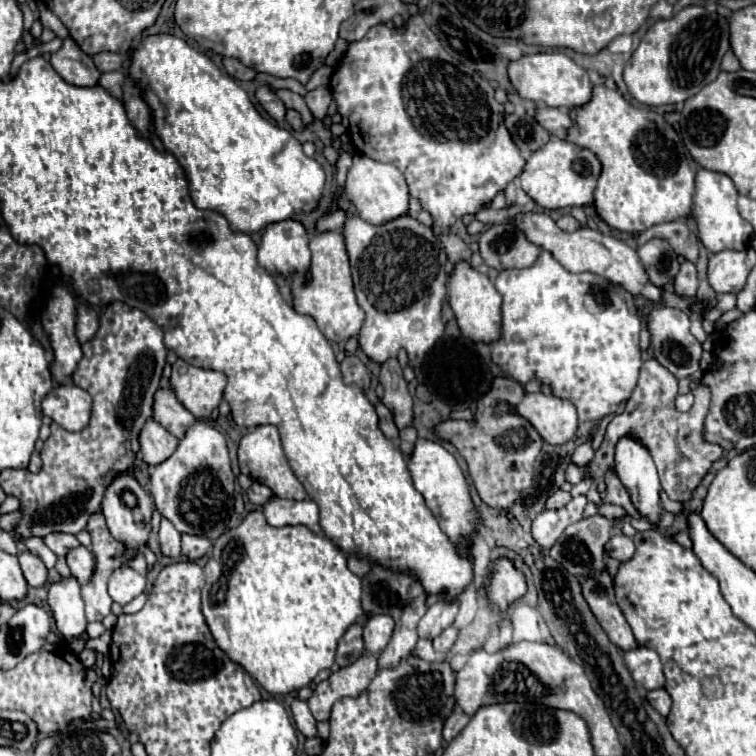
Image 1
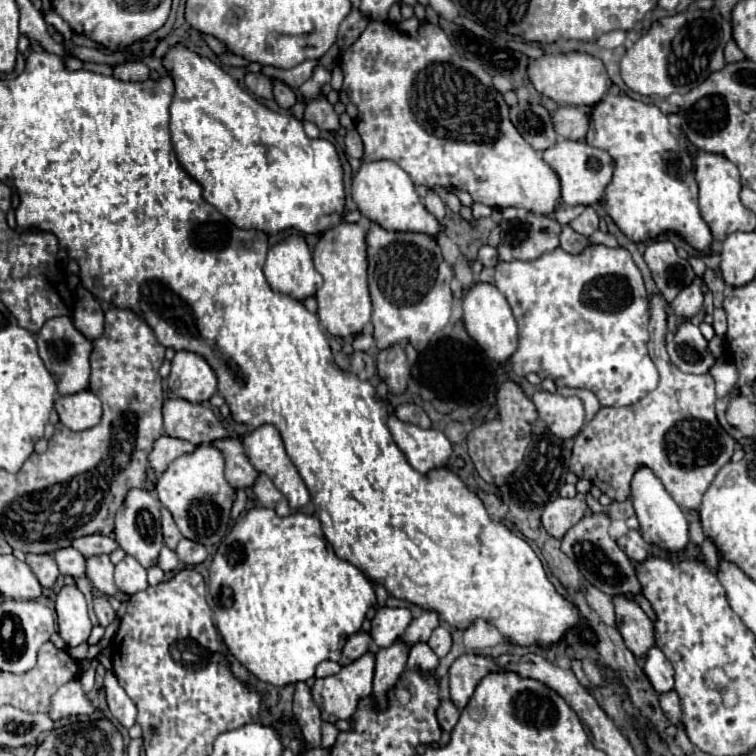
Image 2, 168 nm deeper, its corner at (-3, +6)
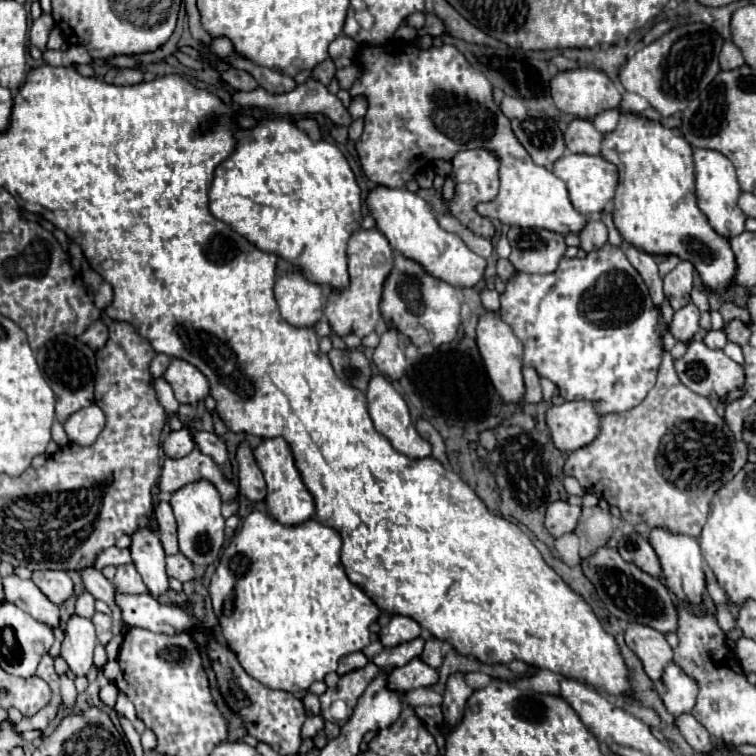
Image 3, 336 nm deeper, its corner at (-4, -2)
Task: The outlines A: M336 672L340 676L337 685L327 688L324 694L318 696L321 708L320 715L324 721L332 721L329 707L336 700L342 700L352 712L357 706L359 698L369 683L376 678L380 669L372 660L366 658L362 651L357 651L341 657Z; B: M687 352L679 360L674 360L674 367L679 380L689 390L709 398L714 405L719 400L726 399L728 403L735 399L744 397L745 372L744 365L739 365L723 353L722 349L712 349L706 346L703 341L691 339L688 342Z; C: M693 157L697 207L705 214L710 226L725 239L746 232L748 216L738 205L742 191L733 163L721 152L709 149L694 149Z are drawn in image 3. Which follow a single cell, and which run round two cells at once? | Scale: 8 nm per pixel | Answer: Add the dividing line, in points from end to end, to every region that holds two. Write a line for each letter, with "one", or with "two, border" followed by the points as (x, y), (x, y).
A: two, border (370, 660), (361, 667), (353, 669), (340, 677)
B: one
C: one

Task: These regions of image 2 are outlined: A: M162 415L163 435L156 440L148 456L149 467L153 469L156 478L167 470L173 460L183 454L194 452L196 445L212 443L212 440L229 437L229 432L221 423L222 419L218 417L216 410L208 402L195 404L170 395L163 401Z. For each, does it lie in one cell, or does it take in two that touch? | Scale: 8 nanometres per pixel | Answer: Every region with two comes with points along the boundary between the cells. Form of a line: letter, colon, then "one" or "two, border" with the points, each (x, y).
A: two, border (163, 435), (186, 439), (195, 445)

